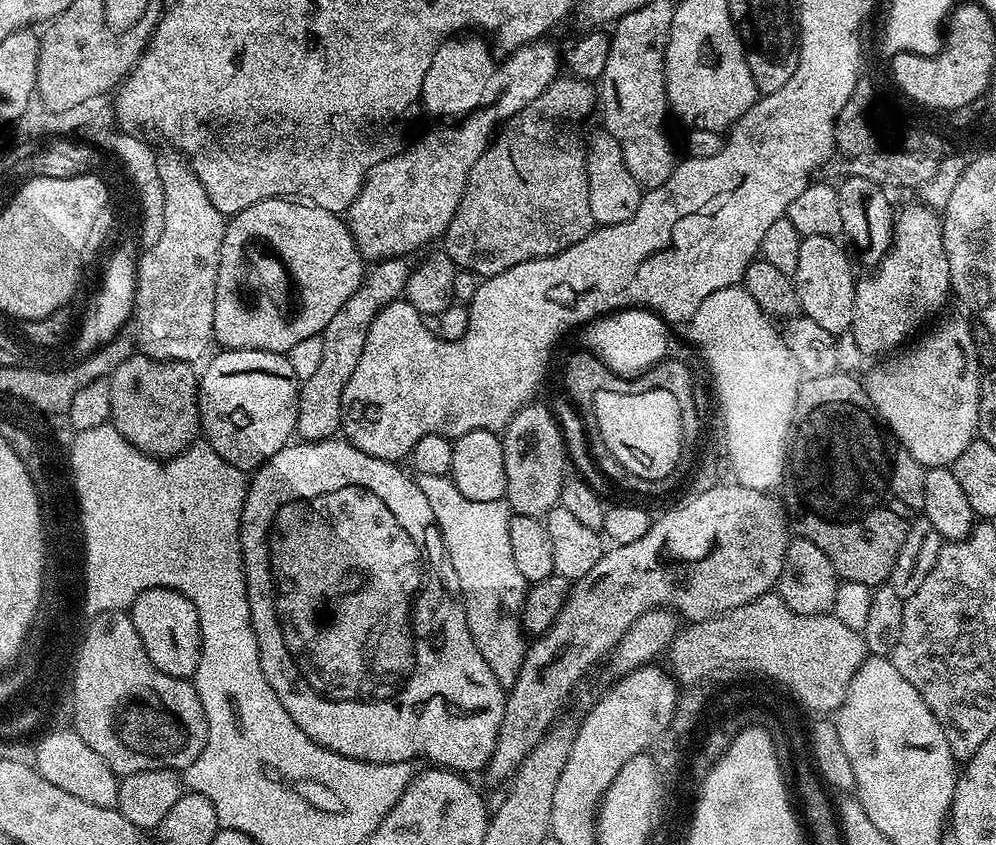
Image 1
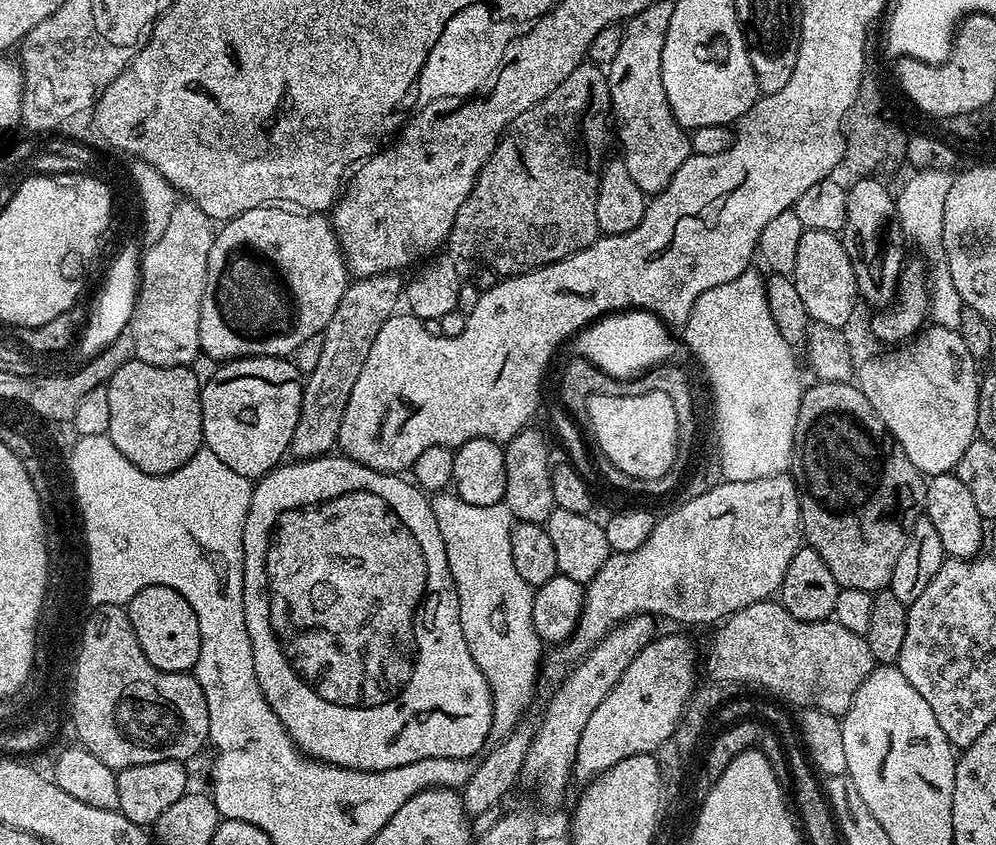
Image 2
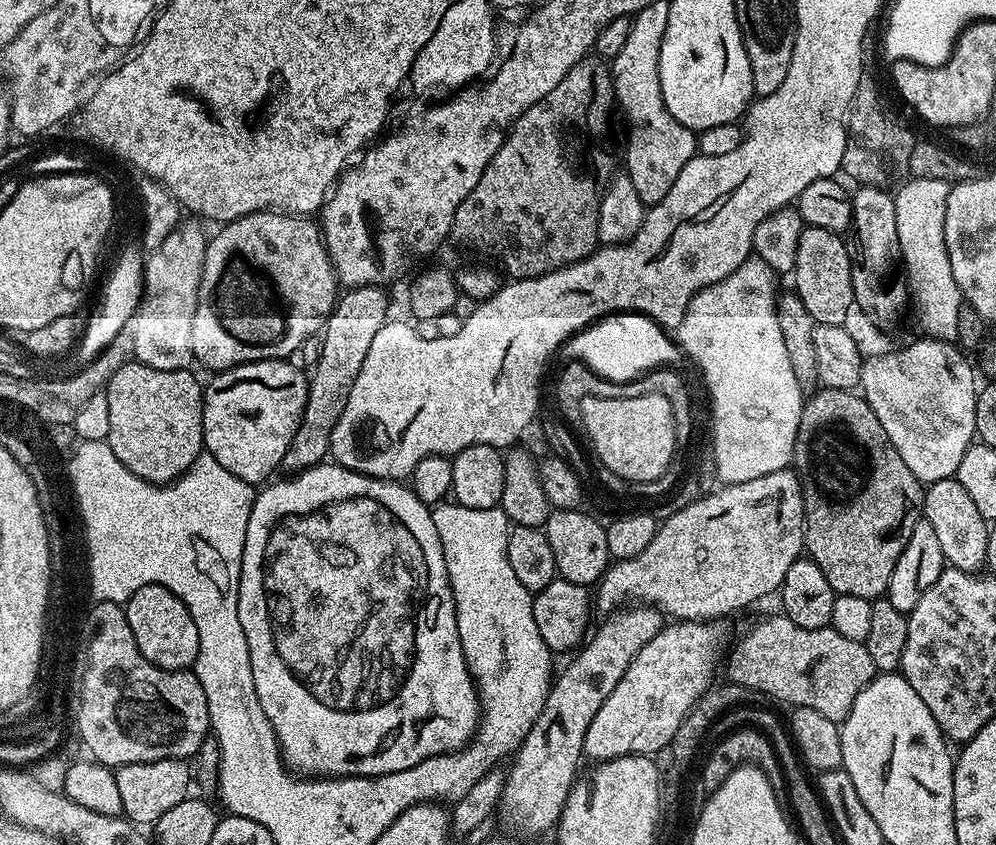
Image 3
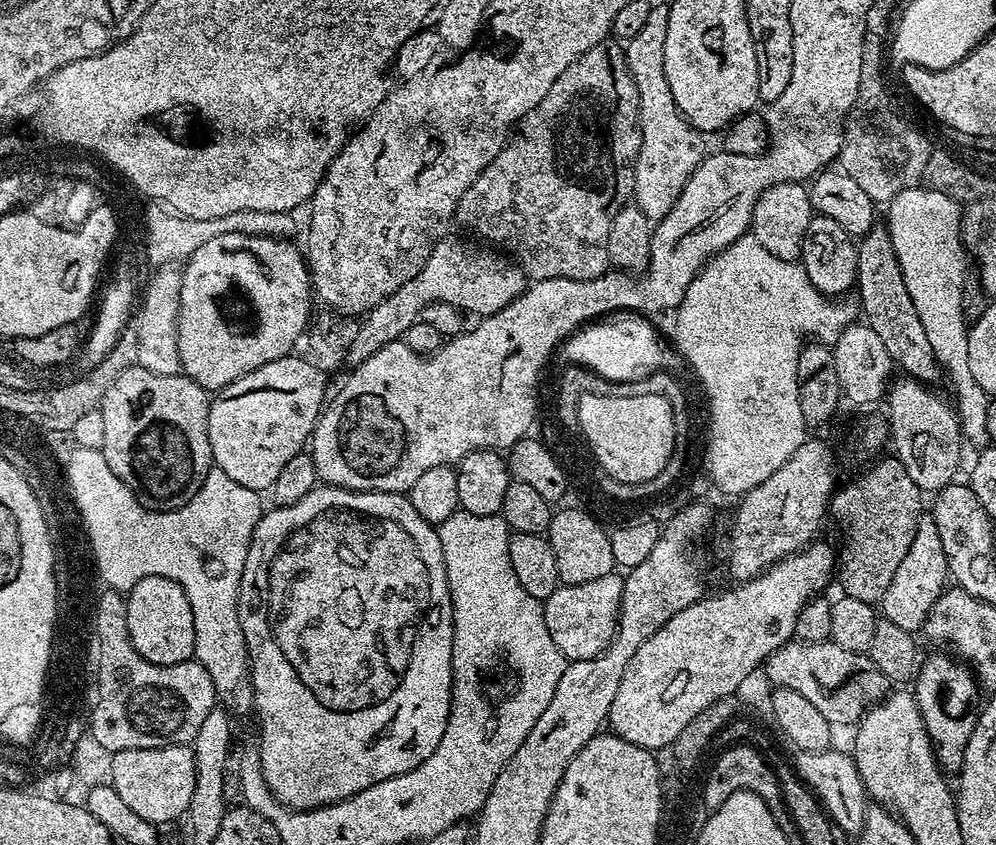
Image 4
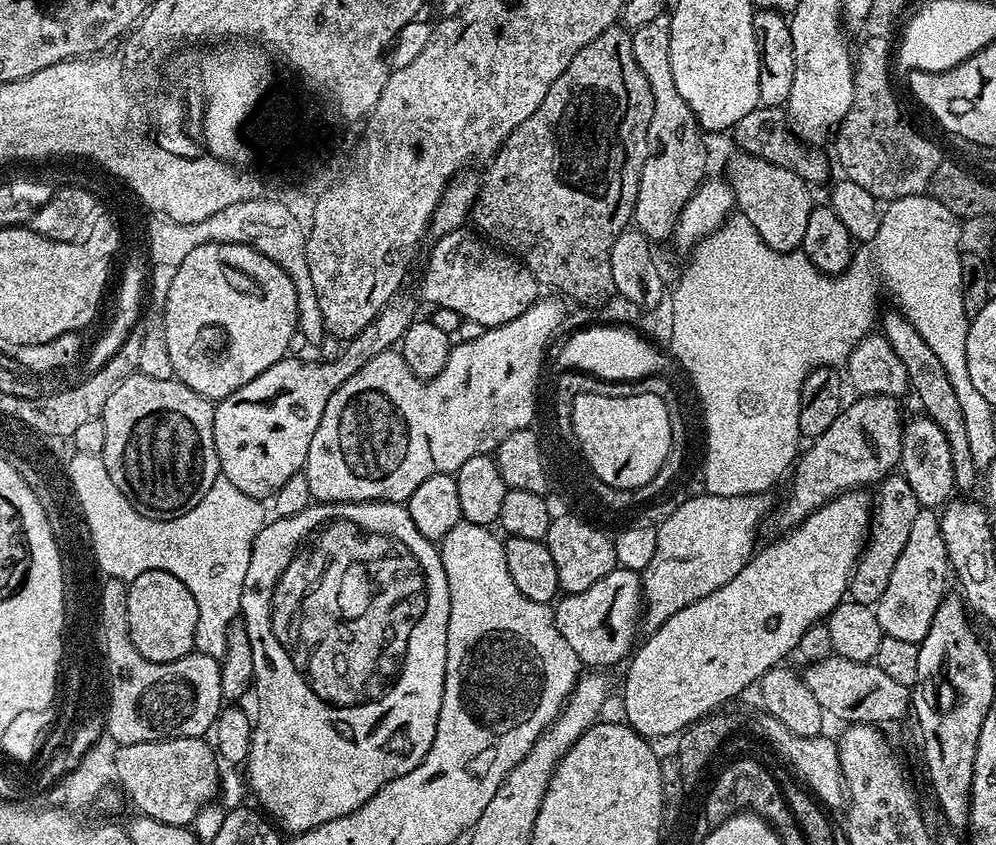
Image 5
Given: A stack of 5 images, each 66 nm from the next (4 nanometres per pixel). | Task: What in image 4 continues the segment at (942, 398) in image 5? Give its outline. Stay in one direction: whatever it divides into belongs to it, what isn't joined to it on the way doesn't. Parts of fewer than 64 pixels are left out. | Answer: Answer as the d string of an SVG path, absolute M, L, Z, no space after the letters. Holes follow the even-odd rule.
M873 223L870 231L859 237L856 257L855 287L858 292L860 288L860 304L868 315L867 325L881 338L895 367L904 371L901 373L905 377L919 380L921 384L935 385L935 380L942 376L942 369L934 354L934 346L930 346L930 338L926 338L926 326L922 326L922 318L918 318L914 311L910 290L906 290L900 263L894 254L894 244L890 242L890 234L883 223Z

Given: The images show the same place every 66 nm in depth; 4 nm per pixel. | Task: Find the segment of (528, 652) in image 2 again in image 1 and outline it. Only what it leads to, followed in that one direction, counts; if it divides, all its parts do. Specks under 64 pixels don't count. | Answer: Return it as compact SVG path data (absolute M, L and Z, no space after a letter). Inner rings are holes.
M426 474L419 477L418 483L422 494L426 494L426 502L430 502L430 510L434 510L446 554L454 566L454 574L458 574L470 638L474 638L478 654L486 658L486 666L494 670L494 678L510 686L518 678L526 651L526 633L522 627L526 581L514 563L514 554L510 554L510 522L514 513L507 499L473 502L462 498L451 475Z

